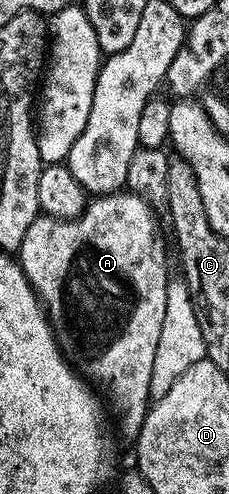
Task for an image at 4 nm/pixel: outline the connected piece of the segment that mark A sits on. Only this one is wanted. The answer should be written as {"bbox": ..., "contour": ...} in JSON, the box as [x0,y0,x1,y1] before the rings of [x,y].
{"bbox":[18,189,170,441],"contour":[[[121,189],[112,195],[93,198],[77,219],[56,219],[52,215],[43,213],[37,215],[34,225],[26,229],[26,237],[22,237],[22,245],[18,252],[19,265],[24,270],[24,275],[30,281],[30,285],[35,289],[36,296],[40,298],[40,305],[44,308],[48,322],[52,324],[56,341],[60,344],[64,358],[74,364],[85,380],[91,381],[99,388],[107,402],[108,399],[112,402],[113,409],[120,414],[120,431],[128,438],[128,441],[135,440],[137,433],[142,429],[142,421],[150,406],[150,377],[153,376],[154,353],[157,352],[162,321],[165,320],[167,285],[170,280],[168,251],[164,248],[164,235],[160,232],[160,223],[156,220],[156,215],[157,212],[141,195],[134,195],[127,189]]]}

